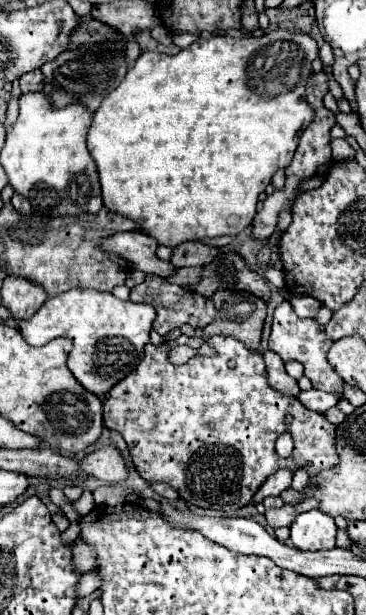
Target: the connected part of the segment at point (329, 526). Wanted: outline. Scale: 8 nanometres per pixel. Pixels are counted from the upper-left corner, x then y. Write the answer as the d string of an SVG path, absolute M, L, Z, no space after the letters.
M310 510L298 514L292 522L292 544L298 550L330 550L336 548L336 524L334 518L322 510Z

